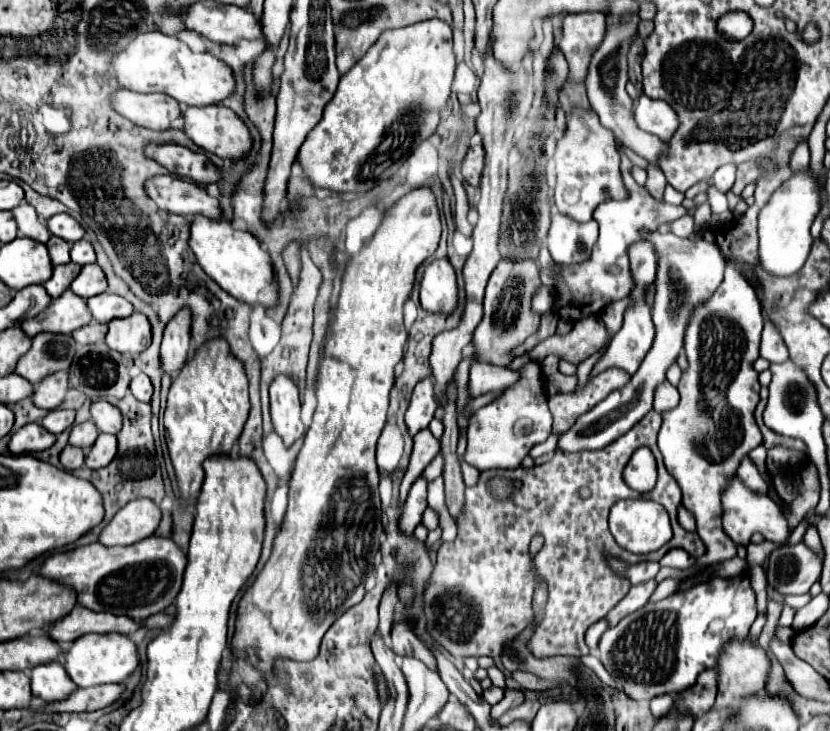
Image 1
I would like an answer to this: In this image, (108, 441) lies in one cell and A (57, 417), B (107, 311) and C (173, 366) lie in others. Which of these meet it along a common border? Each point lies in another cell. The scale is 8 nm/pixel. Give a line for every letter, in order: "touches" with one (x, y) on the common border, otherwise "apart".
A: apart
B: apart
C: apart

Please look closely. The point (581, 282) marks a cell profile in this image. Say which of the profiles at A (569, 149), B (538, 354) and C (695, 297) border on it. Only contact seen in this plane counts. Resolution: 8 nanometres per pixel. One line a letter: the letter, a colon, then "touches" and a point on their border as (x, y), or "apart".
A: touches (613, 199)
B: touches (586, 316)
C: touches (649, 233)

